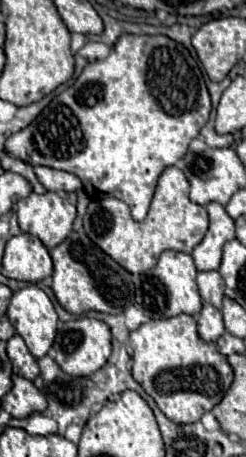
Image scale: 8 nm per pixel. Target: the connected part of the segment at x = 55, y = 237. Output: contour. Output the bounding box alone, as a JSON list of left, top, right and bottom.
[16,192,76,248]

